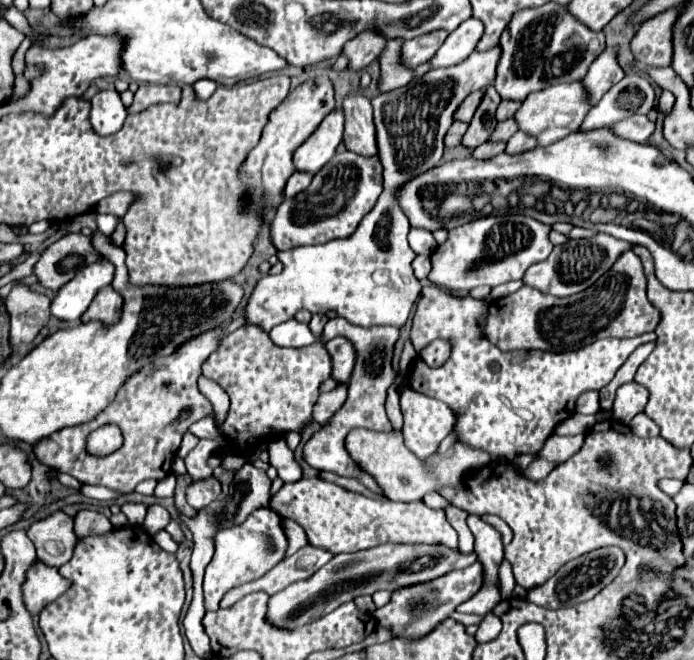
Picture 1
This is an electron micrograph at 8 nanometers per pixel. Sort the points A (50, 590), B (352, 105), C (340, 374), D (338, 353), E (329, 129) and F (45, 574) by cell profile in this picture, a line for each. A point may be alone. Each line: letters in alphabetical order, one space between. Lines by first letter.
A F
B
C D
E

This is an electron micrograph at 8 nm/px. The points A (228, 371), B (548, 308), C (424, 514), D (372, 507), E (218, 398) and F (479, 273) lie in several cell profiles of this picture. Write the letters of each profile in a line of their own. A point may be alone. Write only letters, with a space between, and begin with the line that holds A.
A
B
C D
E
F

